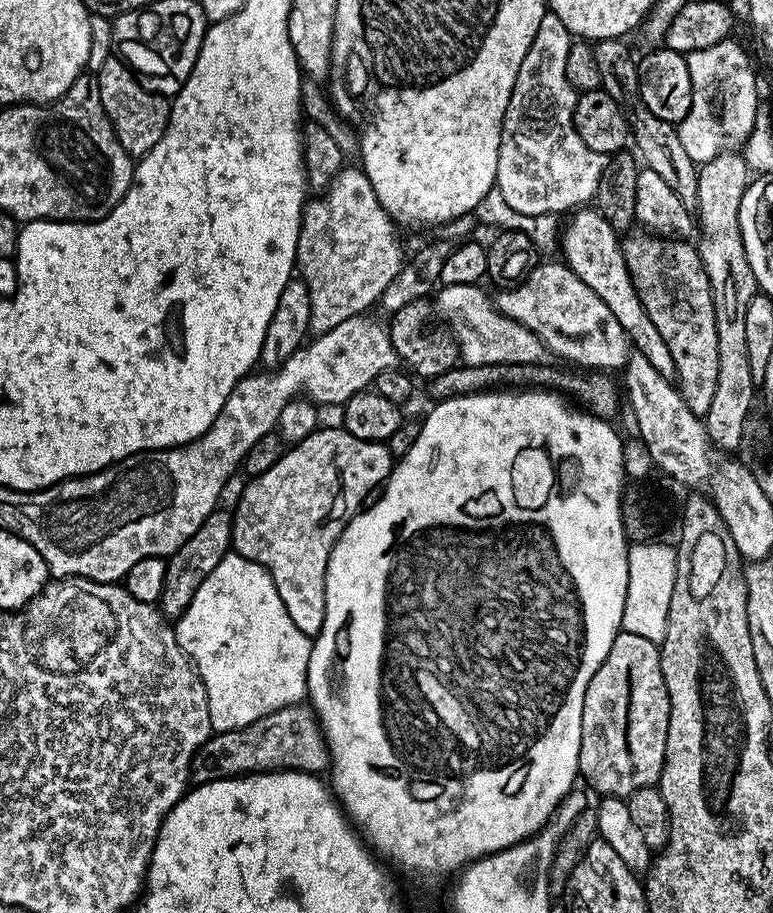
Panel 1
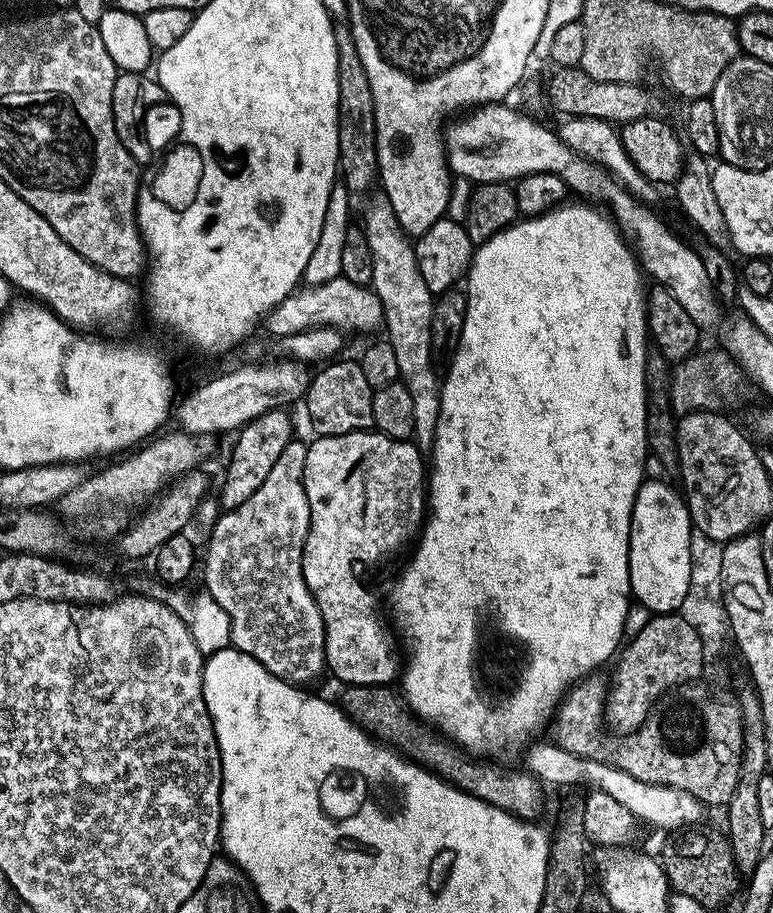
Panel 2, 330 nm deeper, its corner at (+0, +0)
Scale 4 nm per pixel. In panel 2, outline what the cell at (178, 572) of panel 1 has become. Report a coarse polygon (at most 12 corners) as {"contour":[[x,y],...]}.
{"contour":[[283,407],[235,433],[218,499],[234,510],[294,439]]}

